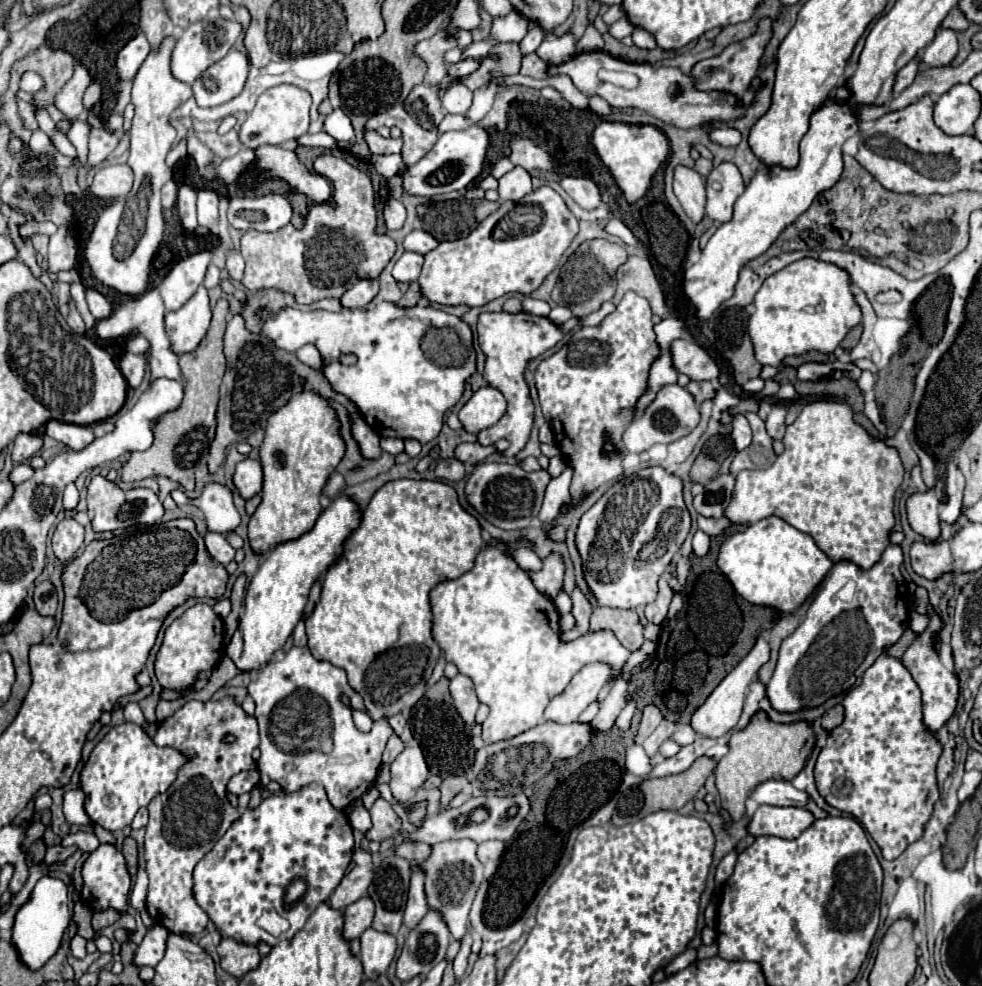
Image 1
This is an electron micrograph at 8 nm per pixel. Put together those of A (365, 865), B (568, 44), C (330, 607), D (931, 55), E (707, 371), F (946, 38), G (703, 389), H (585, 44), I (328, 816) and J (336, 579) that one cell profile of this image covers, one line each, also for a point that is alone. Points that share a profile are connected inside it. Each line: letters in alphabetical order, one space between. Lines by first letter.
A
B
C J
D F
E
G
H
I

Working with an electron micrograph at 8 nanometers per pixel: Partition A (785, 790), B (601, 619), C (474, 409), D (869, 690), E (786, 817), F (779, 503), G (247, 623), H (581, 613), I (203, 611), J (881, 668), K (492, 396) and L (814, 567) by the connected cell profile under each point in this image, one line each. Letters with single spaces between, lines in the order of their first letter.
A
B
C K
D J
E
F
G
H
I
L

